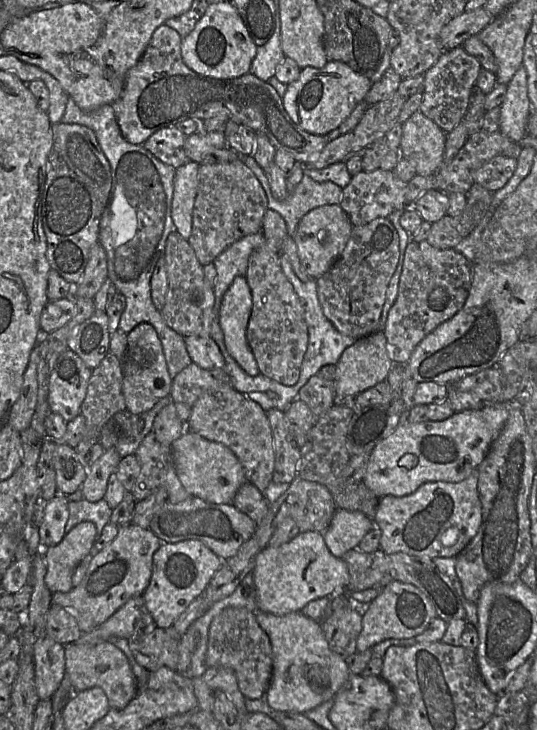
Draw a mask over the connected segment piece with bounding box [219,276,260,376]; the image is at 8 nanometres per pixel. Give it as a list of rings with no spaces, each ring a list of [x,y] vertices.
[[[237,276],[223,295],[219,324],[230,356],[247,374],[256,376],[260,371],[246,336],[251,310],[251,289],[244,276]]]

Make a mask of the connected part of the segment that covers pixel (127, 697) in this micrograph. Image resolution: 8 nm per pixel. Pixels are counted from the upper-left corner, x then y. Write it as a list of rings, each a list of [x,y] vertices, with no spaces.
[[[78,641],[65,645],[65,672],[68,673],[72,687],[83,691],[100,687],[105,692],[109,706],[113,709],[124,709],[138,693],[137,679],[127,656],[110,641],[95,645]]]

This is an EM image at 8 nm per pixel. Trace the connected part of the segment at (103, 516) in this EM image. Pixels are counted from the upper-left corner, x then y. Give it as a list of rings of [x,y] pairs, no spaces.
[[[86,499],[68,502],[69,519],[65,526],[68,533],[77,524],[90,521],[96,526],[96,540],[100,537],[104,526],[110,522],[112,510],[106,499],[97,502],[90,502]]]

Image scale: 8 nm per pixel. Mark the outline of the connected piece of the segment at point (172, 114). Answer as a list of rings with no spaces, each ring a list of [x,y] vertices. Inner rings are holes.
[[[160,25],[138,62],[127,72],[120,97],[111,106],[122,136],[131,144],[143,143],[162,128],[175,127],[186,119],[226,115],[229,120],[264,134],[270,143],[289,153],[295,161],[311,163],[330,142],[326,135],[313,135],[295,124],[277,91],[251,72],[231,79],[203,76],[186,66],[181,56],[182,37],[173,28]]]

